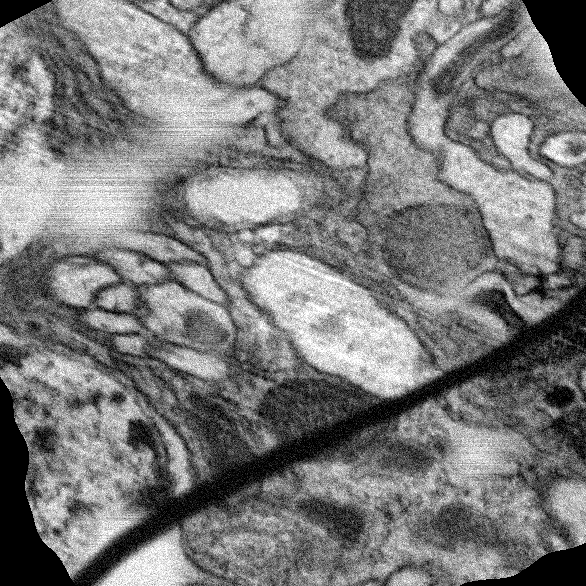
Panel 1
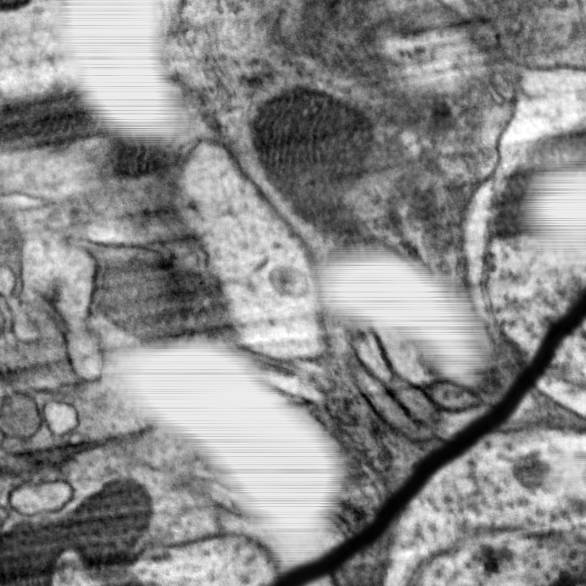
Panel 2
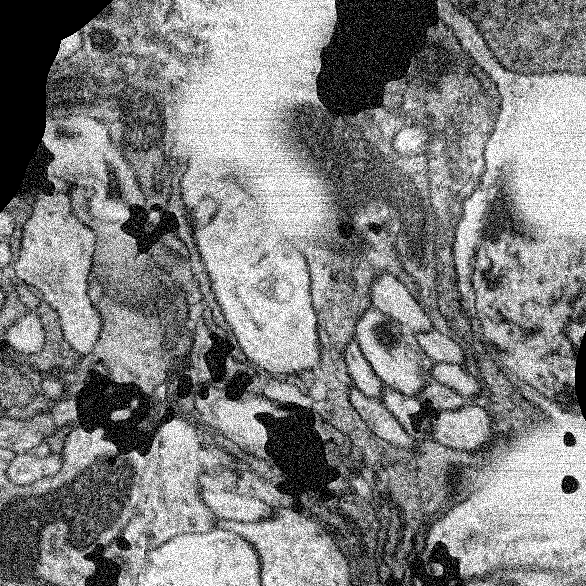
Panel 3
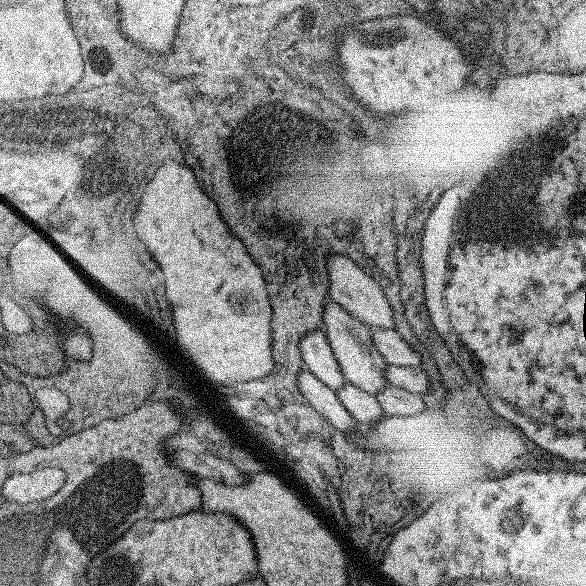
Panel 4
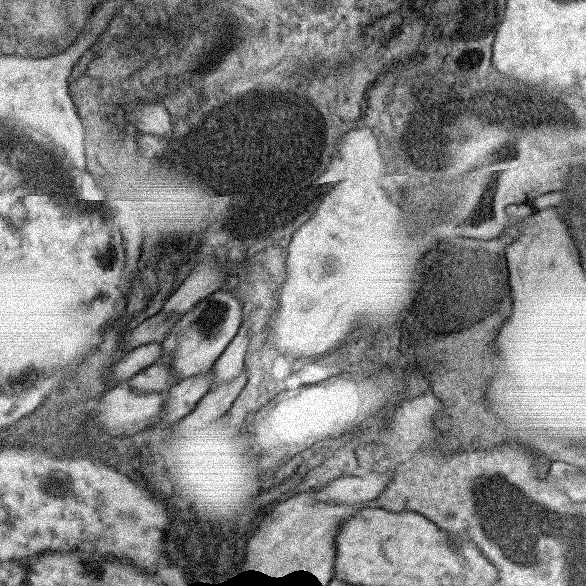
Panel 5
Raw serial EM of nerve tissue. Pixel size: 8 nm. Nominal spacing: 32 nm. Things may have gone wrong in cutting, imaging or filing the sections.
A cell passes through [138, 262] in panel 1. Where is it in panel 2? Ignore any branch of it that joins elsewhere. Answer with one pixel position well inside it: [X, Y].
[420, 409]

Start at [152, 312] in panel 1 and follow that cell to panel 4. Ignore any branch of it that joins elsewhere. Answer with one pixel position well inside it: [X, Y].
[361, 366]

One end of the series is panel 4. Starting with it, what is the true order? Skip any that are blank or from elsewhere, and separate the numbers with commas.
4, 2, 3, 5, 1

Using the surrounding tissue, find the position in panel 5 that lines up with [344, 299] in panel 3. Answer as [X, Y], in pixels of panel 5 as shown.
[254, 278]

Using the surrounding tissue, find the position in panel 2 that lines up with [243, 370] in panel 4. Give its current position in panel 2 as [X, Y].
[290, 345]

